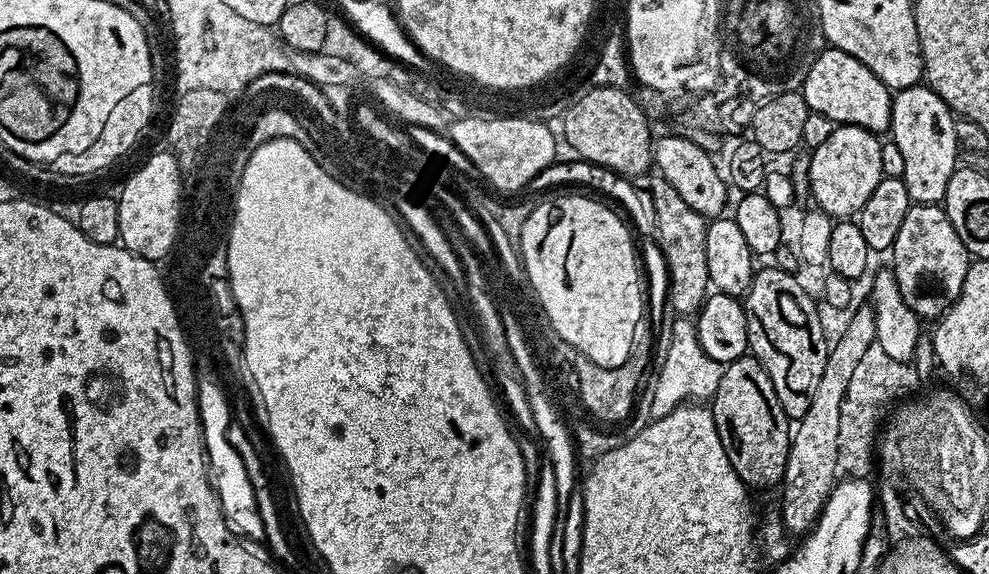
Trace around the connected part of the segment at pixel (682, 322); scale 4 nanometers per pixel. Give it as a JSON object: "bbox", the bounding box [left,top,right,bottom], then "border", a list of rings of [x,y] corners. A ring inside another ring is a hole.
{"bbox":[651,317,724,418],"border":[[[679,317],[672,327],[669,353],[666,354],[665,361],[658,366],[658,382],[655,383],[654,397],[651,402],[652,418],[665,417],[682,403],[711,399],[711,396],[717,392],[723,373],[724,365],[710,358],[702,350],[696,336],[695,325],[687,317]]]}

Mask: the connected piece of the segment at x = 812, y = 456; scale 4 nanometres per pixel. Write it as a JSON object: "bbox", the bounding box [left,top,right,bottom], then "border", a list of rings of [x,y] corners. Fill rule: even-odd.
{"bbox":[778,303,876,538],"border":[[[871,303],[860,304],[854,312],[852,317],[847,317],[841,336],[834,340],[829,349],[826,370],[822,370],[822,382],[818,382],[818,390],[814,390],[814,402],[810,402],[810,410],[806,410],[804,417],[794,424],[786,474],[779,489],[778,519],[784,525],[785,533],[792,535],[793,532],[796,538],[811,532],[826,506],[829,494],[838,483],[835,467],[838,466],[838,422],[841,419],[843,398],[851,386],[856,364],[862,362],[867,351],[876,343]]]}

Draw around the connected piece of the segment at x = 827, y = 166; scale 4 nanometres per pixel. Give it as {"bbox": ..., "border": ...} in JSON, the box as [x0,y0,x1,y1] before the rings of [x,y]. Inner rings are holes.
{"bbox":[808,124,884,218],"border":[[[842,124],[835,128],[822,142],[822,146],[811,149],[812,161],[808,164],[808,188],[816,199],[815,207],[831,218],[852,218],[874,194],[874,186],[884,176],[882,170],[881,141],[877,133],[868,132],[853,124]]]}

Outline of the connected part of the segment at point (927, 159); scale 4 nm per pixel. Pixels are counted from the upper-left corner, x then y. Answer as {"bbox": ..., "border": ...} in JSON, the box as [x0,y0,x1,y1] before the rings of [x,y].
{"bbox":[890,83,958,205],"border":[[[923,83],[915,84],[912,88],[901,88],[892,97],[892,123],[890,125],[890,139],[898,146],[898,150],[902,150],[902,159],[905,162],[906,170],[903,174],[903,182],[906,190],[910,194],[913,205],[915,204],[937,204],[943,201],[946,194],[946,186],[950,182],[950,178],[955,174],[958,167],[958,145],[955,138],[955,119],[951,108],[946,106],[946,102],[933,88],[925,86]]]}

